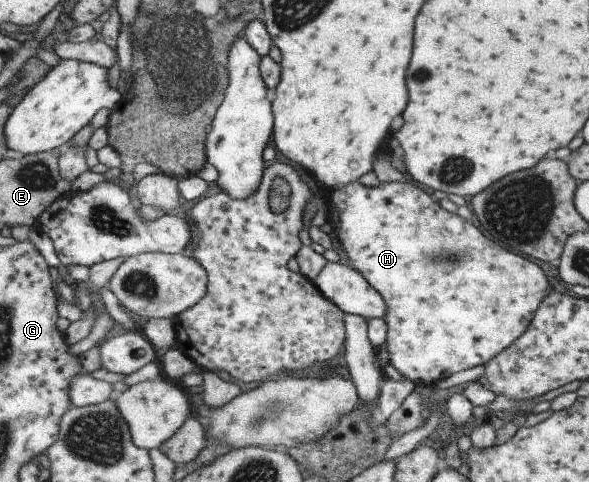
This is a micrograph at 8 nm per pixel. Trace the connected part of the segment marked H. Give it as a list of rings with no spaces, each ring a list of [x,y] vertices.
[[[356,181],[347,184],[344,188],[335,189],[332,194],[334,196],[330,196],[330,202],[334,204],[339,212],[338,237],[344,250],[345,261],[356,268],[358,272],[361,272],[386,300],[388,312],[386,312],[385,319],[389,326],[387,350],[390,363],[401,376],[412,380],[412,382],[420,385],[434,384],[438,380],[444,380],[444,378],[456,374],[456,372],[476,368],[476,366],[485,366],[492,358],[496,358],[508,346],[514,344],[522,334],[525,334],[526,330],[529,330],[542,300],[552,290],[546,272],[536,262],[532,262],[530,258],[524,258],[516,252],[506,250],[494,239],[490,240],[484,234],[484,231],[480,230],[479,223],[475,225],[474,220],[464,220],[462,216],[444,210],[438,201],[434,200],[430,194],[426,194],[426,190],[422,190],[416,184],[410,184],[410,182],[389,182],[388,184],[380,182],[378,186],[370,188],[370,186],[364,186],[362,182]]]

